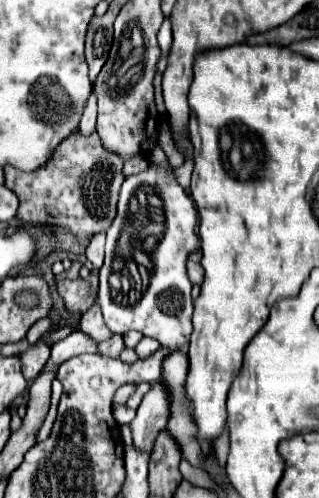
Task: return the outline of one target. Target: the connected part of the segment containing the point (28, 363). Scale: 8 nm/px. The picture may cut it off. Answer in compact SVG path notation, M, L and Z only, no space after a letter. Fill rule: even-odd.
M36 343L32 349L20 353L20 359L22 359L22 373L28 381L32 381L40 369L44 367L44 363L48 361L50 357L50 347L46 347L44 343Z

